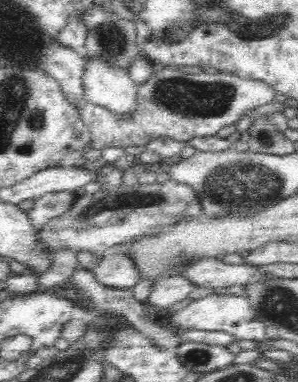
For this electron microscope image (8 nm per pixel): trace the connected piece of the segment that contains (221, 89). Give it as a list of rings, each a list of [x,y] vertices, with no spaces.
[[[172,67],[154,71],[152,76],[136,88],[137,101],[134,110],[124,116],[84,102],[83,123],[91,133],[90,147],[108,149],[140,147],[160,138],[170,138],[188,143],[192,138],[212,137],[262,105],[273,102],[274,89],[260,81],[247,81],[228,73],[194,75]]]

